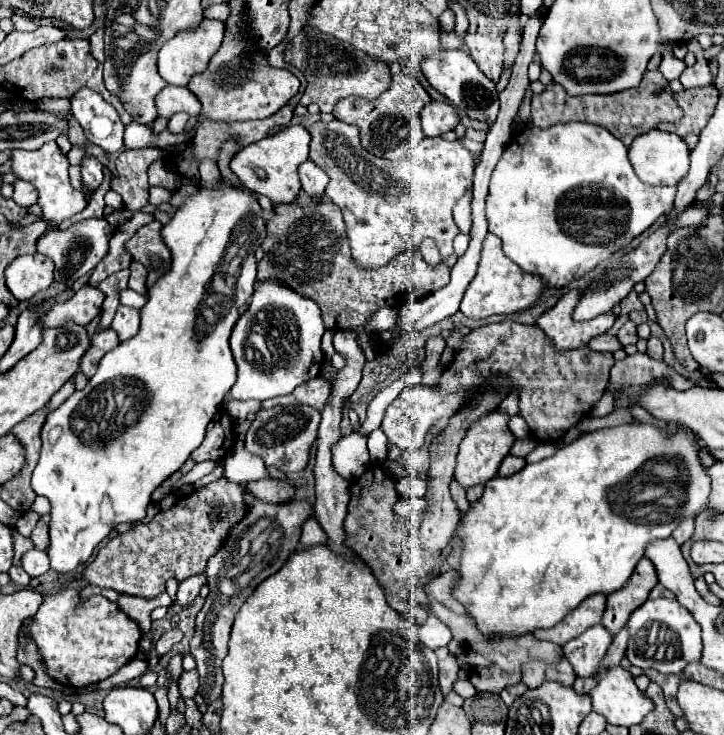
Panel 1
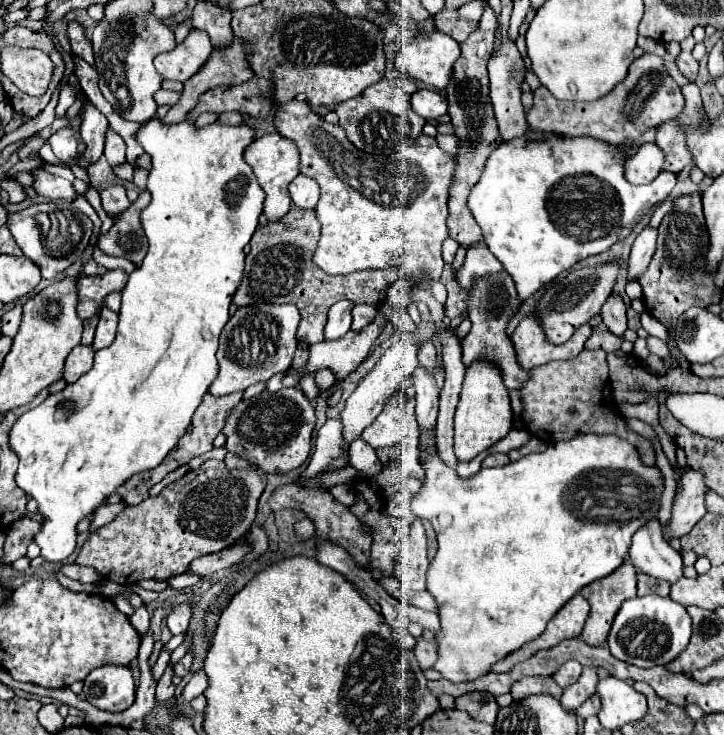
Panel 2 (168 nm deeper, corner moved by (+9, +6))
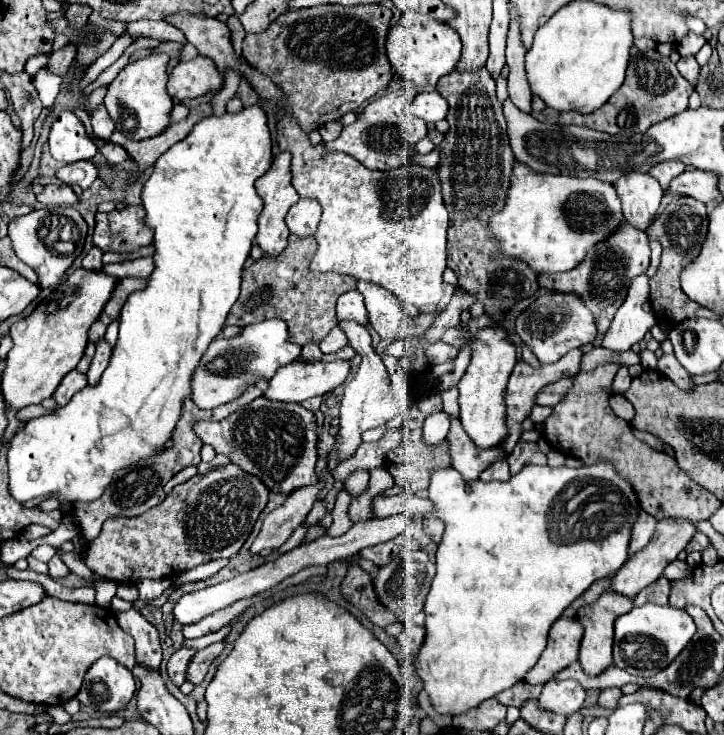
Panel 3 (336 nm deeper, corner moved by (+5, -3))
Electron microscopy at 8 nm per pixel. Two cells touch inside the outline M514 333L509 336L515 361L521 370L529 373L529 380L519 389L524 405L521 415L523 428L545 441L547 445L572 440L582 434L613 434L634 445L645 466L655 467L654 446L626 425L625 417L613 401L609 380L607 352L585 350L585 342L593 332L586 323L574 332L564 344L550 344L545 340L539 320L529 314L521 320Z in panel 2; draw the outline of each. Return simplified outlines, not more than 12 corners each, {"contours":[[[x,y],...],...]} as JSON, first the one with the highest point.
{"contours":[[[525,316],[509,336],[527,373],[547,362],[576,359],[593,332],[586,323],[564,344],[545,340]],[[607,352],[533,368],[523,428],[547,445],[613,434],[655,467],[613,401]]]}

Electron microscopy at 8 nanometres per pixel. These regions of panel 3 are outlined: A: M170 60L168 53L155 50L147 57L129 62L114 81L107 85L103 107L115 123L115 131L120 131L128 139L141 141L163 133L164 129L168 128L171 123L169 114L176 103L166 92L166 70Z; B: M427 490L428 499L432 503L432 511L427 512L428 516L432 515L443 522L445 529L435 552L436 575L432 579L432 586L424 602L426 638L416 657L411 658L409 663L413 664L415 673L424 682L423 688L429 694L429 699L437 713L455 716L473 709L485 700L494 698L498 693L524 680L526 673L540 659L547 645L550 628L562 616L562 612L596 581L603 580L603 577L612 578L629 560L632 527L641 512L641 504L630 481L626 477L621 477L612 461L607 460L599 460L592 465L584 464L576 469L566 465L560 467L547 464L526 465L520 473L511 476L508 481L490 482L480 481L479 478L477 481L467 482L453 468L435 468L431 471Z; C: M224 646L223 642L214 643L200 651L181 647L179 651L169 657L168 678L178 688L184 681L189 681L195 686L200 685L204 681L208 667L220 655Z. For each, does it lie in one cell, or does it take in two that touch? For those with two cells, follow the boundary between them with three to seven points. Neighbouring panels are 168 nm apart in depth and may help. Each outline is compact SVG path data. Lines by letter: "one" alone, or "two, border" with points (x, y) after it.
A: one
B: one
C: two, border (196, 650), (187, 662), (185, 669), (186, 680)

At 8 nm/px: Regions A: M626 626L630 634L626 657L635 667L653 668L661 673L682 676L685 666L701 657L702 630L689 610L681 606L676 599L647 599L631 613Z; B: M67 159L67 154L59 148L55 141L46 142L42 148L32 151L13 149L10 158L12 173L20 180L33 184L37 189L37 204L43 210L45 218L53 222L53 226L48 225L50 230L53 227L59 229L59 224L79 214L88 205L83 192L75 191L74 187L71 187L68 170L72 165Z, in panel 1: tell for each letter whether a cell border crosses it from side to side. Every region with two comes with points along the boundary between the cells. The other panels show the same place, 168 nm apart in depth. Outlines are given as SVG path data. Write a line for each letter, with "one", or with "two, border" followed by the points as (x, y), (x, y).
A: one
B: one

